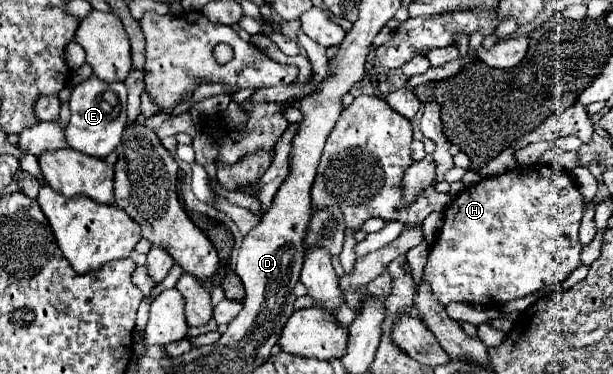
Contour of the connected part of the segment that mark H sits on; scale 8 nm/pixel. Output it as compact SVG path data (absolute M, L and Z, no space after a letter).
M532 164L464 188L444 210L444 226L430 248L424 280L442 306L450 302L502 304L542 286L562 284L580 262L580 220L588 204L572 178L550 164Z

